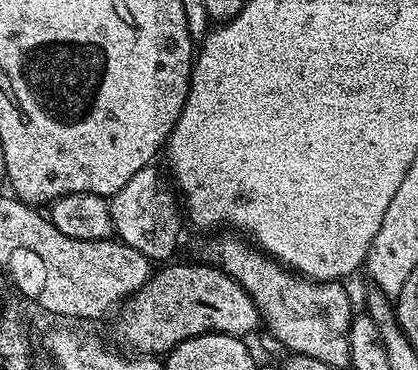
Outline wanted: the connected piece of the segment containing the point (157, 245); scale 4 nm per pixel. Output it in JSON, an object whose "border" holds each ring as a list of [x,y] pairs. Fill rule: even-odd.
{"border":[[[150,167],[135,171],[135,175],[127,179],[127,187],[123,187],[109,201],[109,214],[113,220],[114,234],[120,241],[127,243],[127,247],[135,247],[135,251],[143,251],[150,262],[165,263],[177,249],[183,213],[174,190],[161,182],[161,177],[155,170],[156,168]]]}

